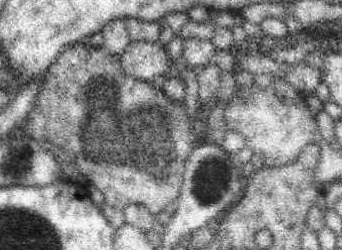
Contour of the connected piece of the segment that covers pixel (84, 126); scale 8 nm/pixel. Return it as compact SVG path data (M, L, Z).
M77 43L65 46L52 64L46 69L46 72L38 85L36 96L35 105L33 105L33 109L31 109L31 111L29 111L20 121L18 132L28 138L46 141L48 145L60 147L64 151L66 159L68 159L69 162L72 161L80 173L86 178L89 186L95 187L95 189L99 189L99 191L103 193L104 204L113 207L113 209L117 209L117 211L123 212L124 209L131 204L141 204L144 205L151 214L155 215L169 207L169 205L174 203L178 198L179 187L182 182L182 175L184 174L183 169L189 154L191 154L194 149L197 149L199 145L201 146L203 143L206 143L202 139L201 133L197 133L197 129L195 129L196 119L189 114L184 103L176 103L175 101L168 99L163 90L156 89L150 82L136 80L130 75L127 75L121 69L118 55L112 54L102 46L96 47L91 43L88 43L87 45Z

